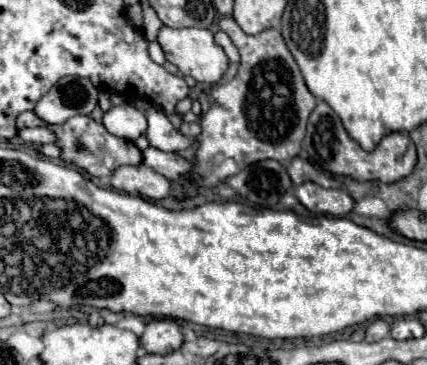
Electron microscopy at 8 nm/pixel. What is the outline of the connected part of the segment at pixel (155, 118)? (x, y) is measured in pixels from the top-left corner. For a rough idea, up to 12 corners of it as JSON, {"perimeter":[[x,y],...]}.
{"perimeter":[[147,106],[149,146],[179,152],[193,138],[179,134],[165,114]]}

